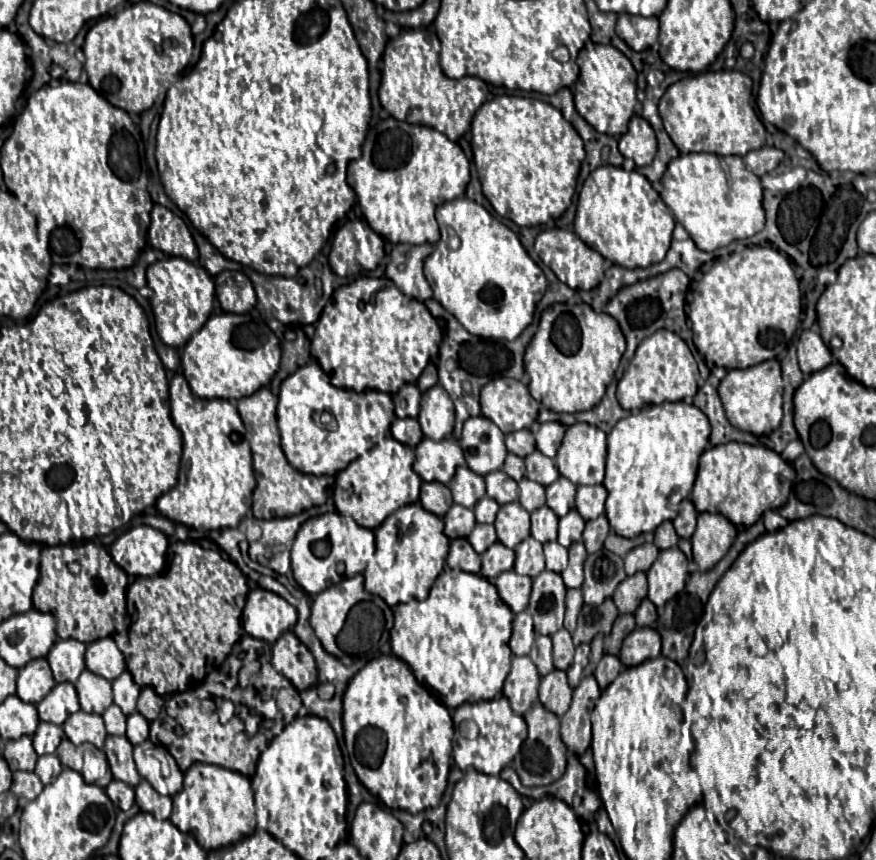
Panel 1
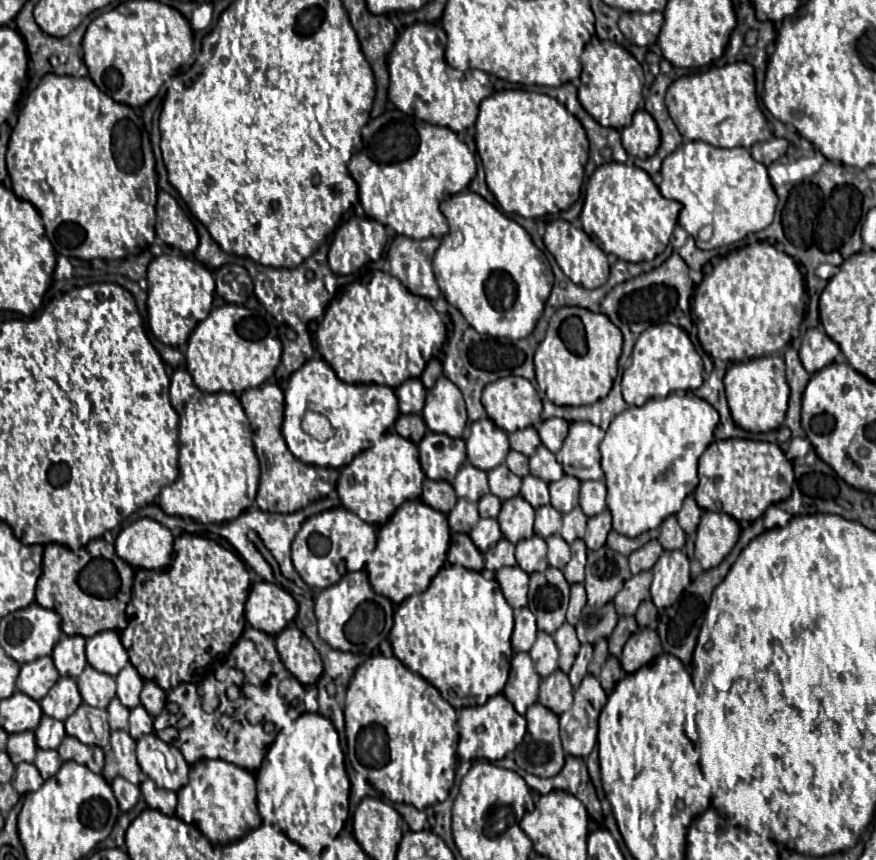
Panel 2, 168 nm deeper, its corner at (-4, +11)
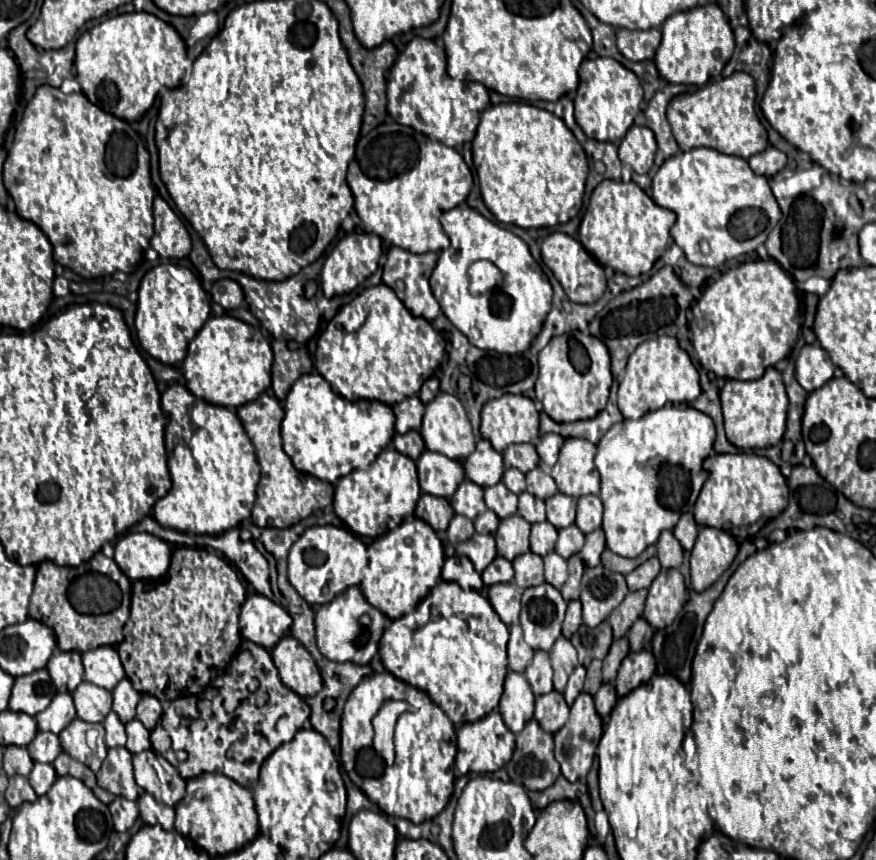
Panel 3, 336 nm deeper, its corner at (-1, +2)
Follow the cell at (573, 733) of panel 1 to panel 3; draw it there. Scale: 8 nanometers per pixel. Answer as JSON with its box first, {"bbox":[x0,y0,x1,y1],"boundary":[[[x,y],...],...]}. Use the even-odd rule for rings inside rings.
{"bbox":[553,692,601,782],"boundary":[[[581,692],[577,696],[577,700],[571,706],[571,716],[569,716],[567,724],[553,738],[555,738],[555,758],[561,766],[561,774],[569,782],[577,782],[577,780],[585,778],[593,764],[593,756],[595,756],[595,750],[597,750],[597,744],[601,738],[601,716],[595,712],[595,704],[589,694]]]}

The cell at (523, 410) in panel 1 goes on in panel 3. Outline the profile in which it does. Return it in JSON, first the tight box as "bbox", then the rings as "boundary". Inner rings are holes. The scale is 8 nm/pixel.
{"bbox":[481,396,539,452],"boundary":[[[501,396],[497,400],[489,400],[481,410],[481,436],[491,442],[497,452],[503,452],[509,444],[531,442],[539,436],[539,412],[535,404],[527,396]]]}

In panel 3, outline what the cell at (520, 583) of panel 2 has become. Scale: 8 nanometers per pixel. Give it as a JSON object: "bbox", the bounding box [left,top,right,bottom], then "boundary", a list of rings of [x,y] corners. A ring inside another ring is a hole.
{"bbox":[487,582,521,626],"boundary":[[[513,582],[489,586],[487,600],[491,602],[493,610],[507,626],[519,622],[519,596],[521,596],[521,590]]]}

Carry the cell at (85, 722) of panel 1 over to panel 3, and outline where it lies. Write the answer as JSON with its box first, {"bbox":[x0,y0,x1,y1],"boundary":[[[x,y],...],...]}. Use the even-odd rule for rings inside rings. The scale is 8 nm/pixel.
{"bbox":[59,718,107,772],"boundary":[[[75,718],[75,720],[59,734],[61,748],[63,748],[69,756],[73,756],[75,760],[79,760],[79,762],[83,762],[85,766],[89,766],[93,772],[99,770],[101,762],[103,762],[105,756],[107,756],[107,746],[103,744],[101,738],[103,738],[103,728],[101,728],[101,724],[89,724],[89,722],[83,722],[83,720],[79,720],[79,718]],[[91,728],[97,728],[97,730],[99,730],[99,746],[97,746],[95,752],[93,752],[93,750],[87,746],[87,742],[85,742],[85,734],[87,734],[87,730],[91,730]]]}

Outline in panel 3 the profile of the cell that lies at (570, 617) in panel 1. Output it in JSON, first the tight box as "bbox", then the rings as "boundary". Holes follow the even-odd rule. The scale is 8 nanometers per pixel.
{"bbox":[563,600,581,638],"boundary":[[[571,600],[567,606],[567,616],[563,622],[563,636],[571,638],[581,626],[581,604],[579,600]]]}

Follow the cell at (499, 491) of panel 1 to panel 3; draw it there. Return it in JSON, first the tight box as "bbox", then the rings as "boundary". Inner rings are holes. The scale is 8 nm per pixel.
{"bbox":[485,482,517,518],"boundary":[[[503,482],[485,488],[485,504],[499,518],[509,518],[517,512],[517,496]]]}

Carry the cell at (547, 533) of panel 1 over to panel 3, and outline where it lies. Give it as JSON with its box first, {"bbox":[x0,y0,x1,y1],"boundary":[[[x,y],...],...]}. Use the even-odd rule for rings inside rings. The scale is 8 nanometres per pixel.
{"bbox":[531,522,557,556],"boundary":[[[549,522],[531,526],[531,552],[539,556],[547,556],[557,542],[557,528]]]}

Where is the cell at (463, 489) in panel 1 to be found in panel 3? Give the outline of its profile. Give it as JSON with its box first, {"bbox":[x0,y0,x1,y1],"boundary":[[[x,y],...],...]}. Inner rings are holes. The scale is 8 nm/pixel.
{"bbox":[449,480,487,520],"boundary":[[[469,480],[459,484],[455,496],[449,502],[451,502],[455,514],[467,516],[471,520],[487,510],[487,506],[483,502],[483,488],[473,484],[473,482],[469,482]]]}

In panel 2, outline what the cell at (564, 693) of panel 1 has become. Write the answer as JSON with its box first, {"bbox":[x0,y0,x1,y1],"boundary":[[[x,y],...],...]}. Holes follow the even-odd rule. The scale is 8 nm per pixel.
{"bbox":[540,669,572,715],"boundary":[[[556,669],[552,675],[544,677],[540,681],[540,703],[544,707],[550,707],[556,715],[562,715],[572,707],[572,685],[568,675],[562,669]]]}

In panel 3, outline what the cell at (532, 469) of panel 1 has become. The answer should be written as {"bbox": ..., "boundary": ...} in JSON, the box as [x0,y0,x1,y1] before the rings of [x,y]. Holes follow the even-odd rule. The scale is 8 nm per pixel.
{"bbox":[527,468,557,500],"boundary":[[[535,468],[527,472],[527,492],[541,500],[547,500],[549,496],[557,494],[557,486],[549,474],[545,474],[541,468]]]}

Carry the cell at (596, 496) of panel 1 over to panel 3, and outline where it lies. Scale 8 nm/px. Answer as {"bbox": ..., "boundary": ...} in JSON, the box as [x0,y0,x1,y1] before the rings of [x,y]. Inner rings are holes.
{"bbox":[575,496,603,534],"boundary":[[[581,496],[577,500],[575,526],[583,534],[589,534],[589,532],[601,528],[601,516],[603,516],[603,504],[601,504],[599,496]]]}

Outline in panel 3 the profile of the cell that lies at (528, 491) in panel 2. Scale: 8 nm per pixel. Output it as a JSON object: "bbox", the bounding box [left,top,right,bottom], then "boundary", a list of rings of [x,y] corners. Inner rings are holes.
{"bbox":[519,492,545,524],"boundary":[[[529,492],[519,494],[519,516],[523,516],[529,524],[545,520],[545,502],[531,496]]]}

